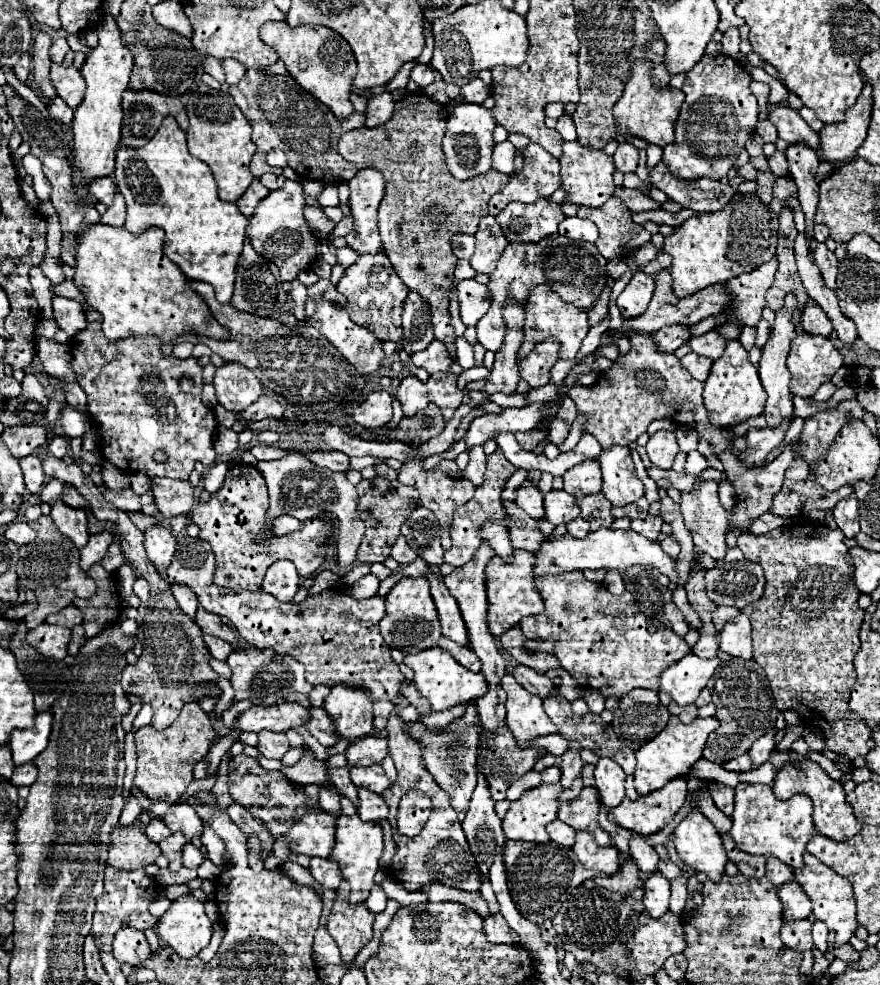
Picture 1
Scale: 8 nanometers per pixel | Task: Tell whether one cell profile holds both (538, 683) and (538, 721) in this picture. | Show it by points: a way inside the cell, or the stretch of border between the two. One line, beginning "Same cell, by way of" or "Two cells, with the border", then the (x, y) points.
Two cells, with the border (510, 672), (514, 675), (514, 678), (528, 692), (538, 695), (540, 698), (543, 699)

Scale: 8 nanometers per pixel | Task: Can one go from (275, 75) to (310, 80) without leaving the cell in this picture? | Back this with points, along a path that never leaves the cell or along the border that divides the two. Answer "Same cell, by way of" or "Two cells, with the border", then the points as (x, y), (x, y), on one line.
Two cells, with the border (279, 59), (285, 64), (290, 76), (306, 92), (309, 92), (322, 104), (326, 104), (338, 120), (342, 121), (349, 118), (355, 111)

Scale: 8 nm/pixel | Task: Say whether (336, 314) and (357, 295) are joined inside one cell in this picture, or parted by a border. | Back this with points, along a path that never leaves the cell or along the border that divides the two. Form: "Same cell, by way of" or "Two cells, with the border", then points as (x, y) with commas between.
Two cells, with the border (336, 285), (336, 290), (347, 298), (349, 317), (356, 324), (363, 326), (367, 331), (372, 332), (374, 336), (383, 341)

